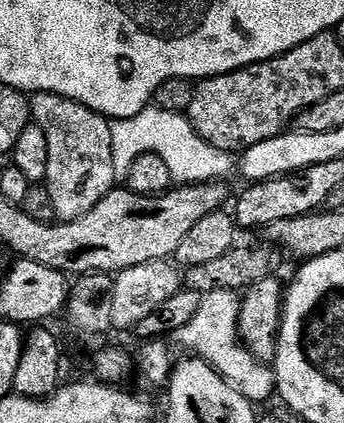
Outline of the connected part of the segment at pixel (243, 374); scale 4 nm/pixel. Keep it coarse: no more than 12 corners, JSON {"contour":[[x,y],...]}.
{"contour":[[203,296],[177,333],[241,397],[276,394],[239,338],[240,296]]}

